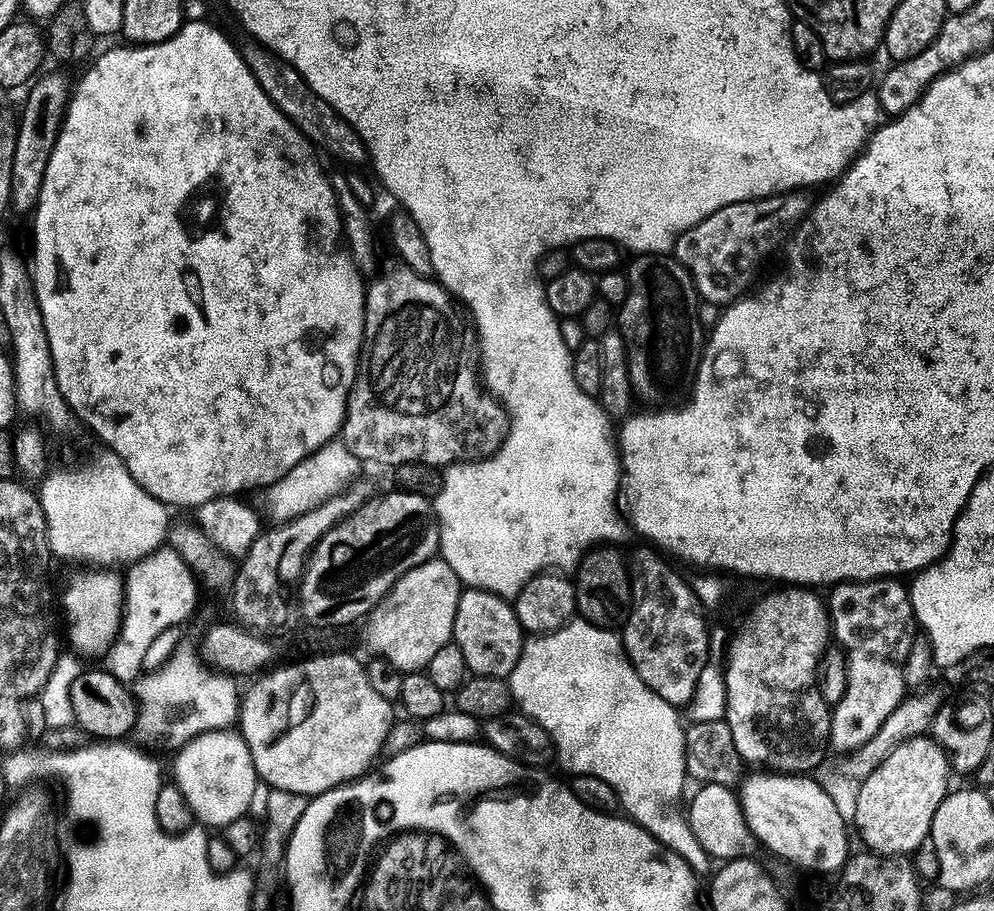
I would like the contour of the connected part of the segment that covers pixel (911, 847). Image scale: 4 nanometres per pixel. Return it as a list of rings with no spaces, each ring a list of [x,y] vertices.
[[[925,734],[923,736],[915,736],[912,740],[907,740],[898,745],[884,761],[879,764],[874,770],[874,774],[870,774],[870,778],[866,778],[866,782],[862,782],[862,786],[858,790],[858,798],[856,799],[856,809],[851,819],[854,824],[854,832],[860,835],[860,840],[865,849],[869,852],[876,852],[880,856],[904,856],[905,854],[912,854],[917,848],[921,847],[929,839],[929,832],[931,830],[931,823],[934,821],[934,812],[937,810],[939,803],[942,802],[945,795],[950,791],[950,784],[948,784],[948,776],[950,777],[950,769],[948,766],[948,755],[942,751],[940,745],[932,739],[931,735]]]

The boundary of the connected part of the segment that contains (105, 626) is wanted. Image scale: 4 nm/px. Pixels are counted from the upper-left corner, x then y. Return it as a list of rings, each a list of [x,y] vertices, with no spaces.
[[[88,570],[76,576],[68,584],[64,592],[64,616],[68,619],[68,640],[72,643],[71,651],[84,656],[103,657],[116,643],[120,635],[120,621],[124,619],[124,585],[121,573],[116,570]]]

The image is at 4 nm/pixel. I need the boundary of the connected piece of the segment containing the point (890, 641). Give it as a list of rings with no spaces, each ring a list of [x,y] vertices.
[[[896,578],[861,580],[837,584],[826,596],[826,607],[832,621],[834,640],[847,656],[848,681],[842,698],[831,709],[832,725],[828,742],[833,753],[851,754],[860,748],[882,727],[882,722],[894,714],[894,710],[906,695],[904,682],[904,663],[910,654],[912,638],[917,631],[916,617],[912,615],[912,603],[908,597],[908,588],[900,585]]]

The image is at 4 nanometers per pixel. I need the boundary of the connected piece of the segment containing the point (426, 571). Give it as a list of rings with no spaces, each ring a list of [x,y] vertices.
[[[433,558],[414,566],[383,596],[380,603],[368,613],[364,624],[364,644],[373,657],[390,662],[399,672],[419,672],[427,669],[430,658],[442,646],[450,643],[454,630],[454,610],[458,610],[458,598],[462,591],[460,579],[450,570],[442,558]]]

